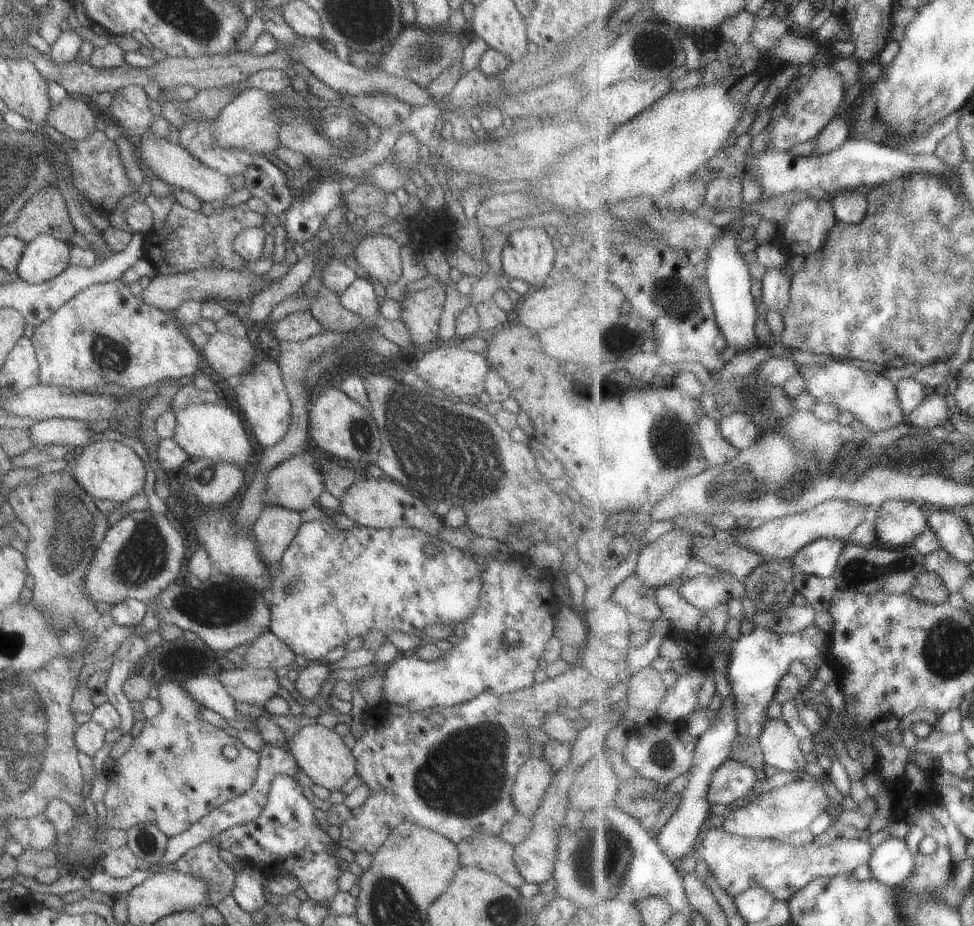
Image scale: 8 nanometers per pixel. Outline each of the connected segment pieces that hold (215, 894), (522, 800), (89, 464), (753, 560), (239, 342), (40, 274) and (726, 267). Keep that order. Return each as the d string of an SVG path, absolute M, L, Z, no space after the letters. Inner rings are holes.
M205 841L199 846L190 848L176 861L173 868L206 883L206 901L202 908L214 907L220 900L231 894L234 885L234 870L217 855L218 846Z
M528 758L514 776L510 790L511 804L517 814L531 818L539 806L549 783L552 770L542 758Z
M95 440L90 441L82 447L81 453L74 458L68 468L75 482L94 499L100 498L110 500L114 503L127 501L133 495L142 492L143 482L145 482L145 468L139 456L129 446L125 446L123 442L115 440Z
M697 535L692 542L694 558L703 561L719 571L731 573L737 580L744 578L767 558L757 551L750 551L731 540L717 540L714 537Z
M217 330L208 335L208 341L200 349L201 358L211 370L229 381L250 369L259 356L246 336L234 337Z
M41 233L25 243L16 266L17 278L33 283L44 283L65 270L70 244Z
M720 225L722 237L710 246L707 252L707 266L704 272L705 280L709 285L712 305L715 311L716 321L728 342L728 346L741 348L741 350L753 350L759 347L759 340L755 334L755 322L757 322L757 306L751 292L752 274L743 260L743 255L737 248L739 236L737 233L729 236L725 228Z

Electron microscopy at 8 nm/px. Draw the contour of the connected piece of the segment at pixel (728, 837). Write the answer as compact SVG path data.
M723 826L710 828L705 834L696 856L709 867L719 886L729 896L740 895L747 885L765 887L777 901L788 901L819 877L834 877L852 873L868 864L876 846L863 837L848 839L837 836L825 845L809 843L800 847L775 839L756 839L729 834Z

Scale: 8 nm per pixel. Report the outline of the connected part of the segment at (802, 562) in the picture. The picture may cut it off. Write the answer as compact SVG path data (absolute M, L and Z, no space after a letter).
M831 538L811 542L794 556L795 571L818 577L832 577L845 545L845 541Z

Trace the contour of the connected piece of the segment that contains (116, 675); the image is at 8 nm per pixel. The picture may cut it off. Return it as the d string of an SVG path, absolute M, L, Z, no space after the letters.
M138 624L133 628L134 632L111 655L111 666L105 682L107 702L117 710L120 716L119 724L115 729L123 730L124 734L129 734L134 719L121 684L129 675L133 674L141 662L139 658L143 658L148 650L145 644L147 636L143 637L138 632Z

